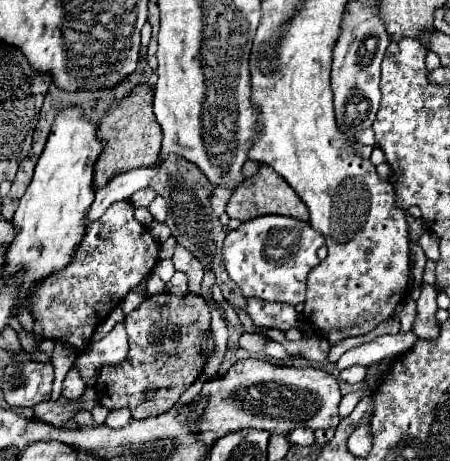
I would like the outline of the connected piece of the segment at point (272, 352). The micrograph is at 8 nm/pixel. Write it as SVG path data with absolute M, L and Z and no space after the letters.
M269 339L267 343L269 343L269 345L267 345L265 353L267 353L269 357L273 357L273 359L291 359L291 357L299 357L299 353L289 355L281 343L275 343L275 341L271 341L271 339Z

